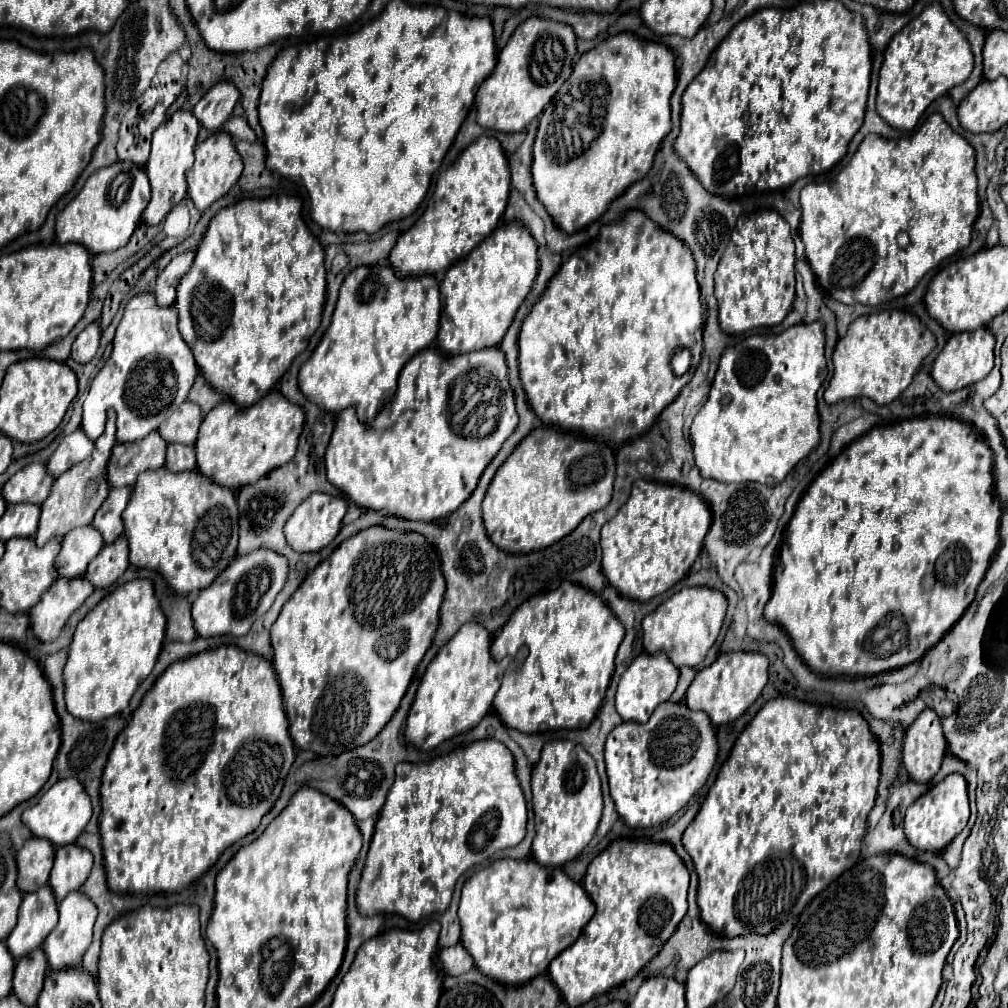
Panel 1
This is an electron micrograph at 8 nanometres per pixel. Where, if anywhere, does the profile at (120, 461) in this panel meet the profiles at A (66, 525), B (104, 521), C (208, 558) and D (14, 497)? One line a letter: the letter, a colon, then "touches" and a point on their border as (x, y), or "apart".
A: touches (107, 463)
B: touches (120, 486)
C: touches (144, 471)
D: apart

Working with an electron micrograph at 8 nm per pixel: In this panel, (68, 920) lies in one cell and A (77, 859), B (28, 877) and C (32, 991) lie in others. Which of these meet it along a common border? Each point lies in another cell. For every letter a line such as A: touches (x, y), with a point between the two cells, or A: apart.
A: touches (68, 894)
B: apart
C: touches (45, 956)

